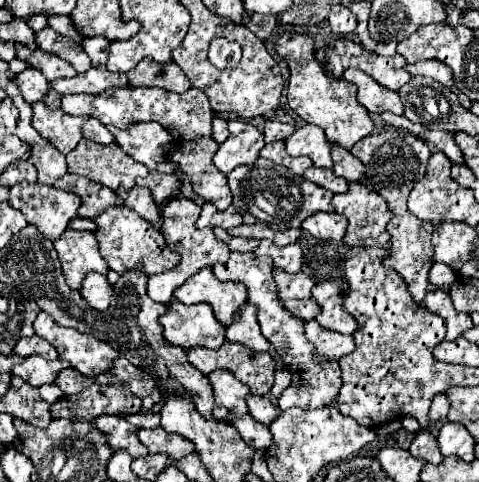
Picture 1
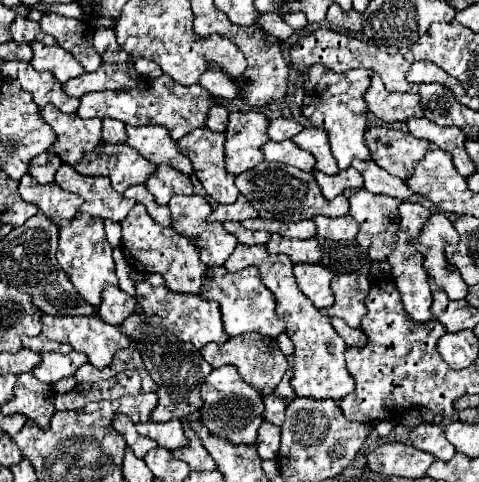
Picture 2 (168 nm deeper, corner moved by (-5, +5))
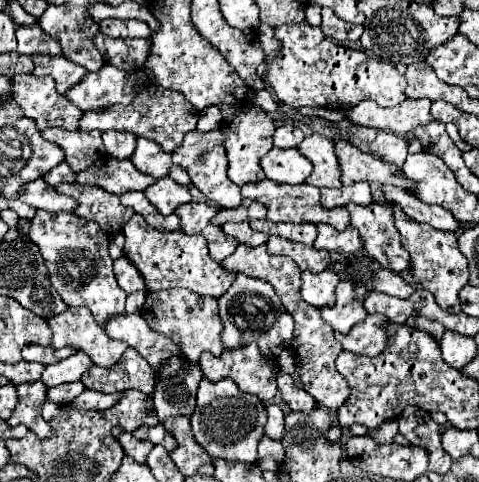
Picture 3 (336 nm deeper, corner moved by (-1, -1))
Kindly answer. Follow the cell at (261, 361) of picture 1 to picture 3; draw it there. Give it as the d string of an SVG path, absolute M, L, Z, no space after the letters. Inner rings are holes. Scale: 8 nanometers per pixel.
M249 344L249 346L237 348L237 350L223 350L221 356L213 356L209 352L203 352L201 358L199 358L199 364L201 364L201 370L203 370L205 378L209 378L209 380L221 380L221 378L229 376L243 392L255 394L263 402L269 402L277 394L275 378L277 378L279 366L275 362L269 362L269 358L265 358L259 352L257 344Z

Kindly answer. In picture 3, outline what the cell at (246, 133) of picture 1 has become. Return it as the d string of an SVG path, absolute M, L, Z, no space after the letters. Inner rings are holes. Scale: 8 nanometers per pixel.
M249 106L235 114L231 120L221 124L221 132L225 134L225 150L229 158L229 178L237 186L243 186L247 182L259 182L265 178L259 160L263 154L267 154L273 148L273 122L271 118L255 106Z

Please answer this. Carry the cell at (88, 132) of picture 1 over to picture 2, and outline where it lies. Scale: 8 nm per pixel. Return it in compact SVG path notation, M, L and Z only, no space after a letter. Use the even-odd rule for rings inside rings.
M103 120L103 142L107 144L125 144L127 130L119 120Z

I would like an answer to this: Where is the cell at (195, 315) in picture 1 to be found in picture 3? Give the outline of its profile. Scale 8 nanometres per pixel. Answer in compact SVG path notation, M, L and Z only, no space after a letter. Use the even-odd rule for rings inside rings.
M177 288L177 290L161 290L161 292L149 292L147 300L141 308L141 316L147 320L149 328L165 334L169 340L173 340L177 346L181 346L181 352L191 360L197 362L201 352L211 352L213 356L221 356L223 344L221 344L221 318L217 314L217 300L209 296L197 296L189 290Z

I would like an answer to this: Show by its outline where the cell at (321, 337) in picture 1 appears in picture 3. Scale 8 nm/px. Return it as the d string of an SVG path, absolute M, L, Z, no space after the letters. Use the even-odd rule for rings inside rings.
M369 314L367 320L353 326L349 334L335 334L335 338L349 352L363 356L377 356L387 346L387 332L385 332L387 322L389 320L381 314Z

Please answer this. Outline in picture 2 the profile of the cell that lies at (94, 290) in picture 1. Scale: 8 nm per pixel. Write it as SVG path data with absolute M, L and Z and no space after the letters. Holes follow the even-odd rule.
M109 284L103 292L103 304L99 308L99 316L113 326L119 326L125 318L129 318L133 312L141 312L141 306L135 298L125 294L121 288Z

